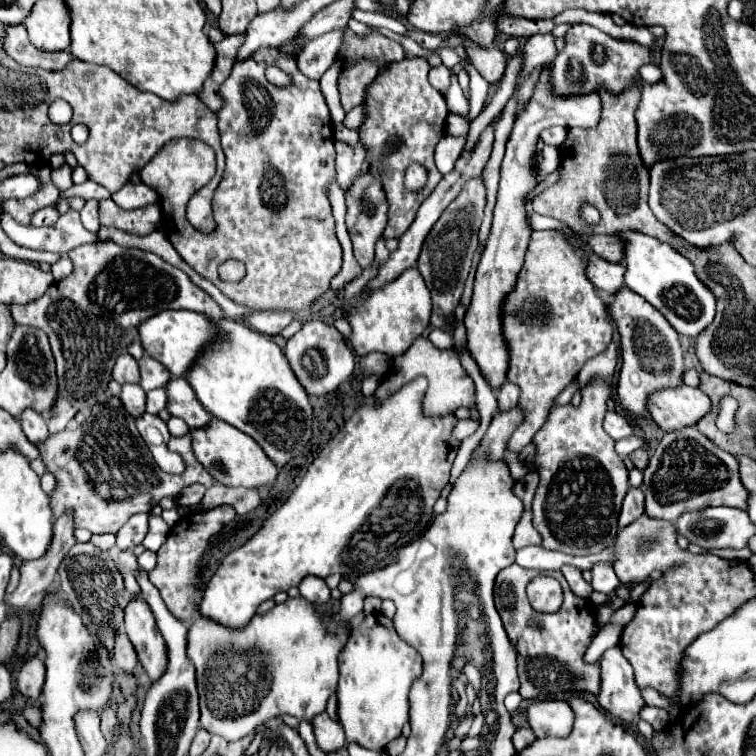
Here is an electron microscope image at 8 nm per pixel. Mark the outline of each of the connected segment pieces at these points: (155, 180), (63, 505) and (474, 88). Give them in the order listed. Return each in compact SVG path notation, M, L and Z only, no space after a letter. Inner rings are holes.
M261 47L251 59L243 61L243 63L235 63L231 75L223 81L223 87L219 87L219 95L223 95L223 107L217 111L217 119L219 119L219 135L221 135L221 145L223 145L223 151L225 151L225 159L227 159L227 165L225 165L225 173L223 173L223 179L219 183L219 187L215 189L215 203L213 203L213 219L215 219L215 227L223 227L223 229L215 229L211 233L203 233L203 231L197 231L195 227L191 227L191 223L187 221L185 217L185 165L177 165L177 159L185 159L187 157L187 147L181 147L179 141L169 141L165 143L165 147L147 163L147 167L143 167L139 171L139 179L141 183L153 187L157 193L161 193L161 209L163 209L163 231L167 233L169 241L173 243L175 251L183 257L183 261L187 265L191 265L199 275L203 275L205 279L209 279L213 285L219 287L219 291L223 295L227 295L231 301L239 303L239 305L245 305L245 307L251 307L251 309L273 309L273 311L295 311L295 313L301 313L301 311L307 311L317 299L321 299L327 291L329 291L329 285L331 285L331 279L341 271L341 263L343 263L343 253L341 253L341 245L335 237L335 221L333 221L333 215L331 215L331 203L329 203L329 197L327 197L327 187L329 183L335 181L335 139L333 139L333 123L331 123L331 115L329 115L329 109L327 109L327 103L325 103L325 97L321 93L321 87L319 87L319 81L313 81L313 79L307 79L295 65L295 57L291 55L283 55L279 49L275 47ZM267 67L279 67L281 71L285 71L289 77L291 77L291 85L289 87L273 87L273 83L267 81L265 77L265 69ZM227 259L239 259L245 263L247 267L247 277L245 277L245 283L223 283L219 277L217 277L217 267L227 261Z
M111 397L101 405L93 407L91 417L79 425L75 431L61 431L57 435L51 435L41 447L43 451L41 459L45 461L45 465L49 465L49 471L57 477L57 491L51 495L51 509L53 509L53 517L57 519L65 509L73 509L75 511L75 527L83 527L89 529L91 533L117 533L119 527L123 527L123 523L127 523L127 519L131 515L137 513L149 513L163 497L177 497L185 487L193 485L193 483L201 483L205 487L213 485L211 475L207 475L207 469L195 459L193 451L191 451L191 435L183 435L183 437L171 437L169 441L169 449L179 453L185 461L185 471L181 475L171 475L161 471L161 467L153 461L143 437L139 435L137 427L135 427L135 419L123 409L119 397Z
M471 63L467 65L467 69L469 69L469 77L471 77L471 85L469 85L469 113L467 113L467 117L475 119L481 113L481 109L483 109L483 105L487 101L489 83L471 67Z

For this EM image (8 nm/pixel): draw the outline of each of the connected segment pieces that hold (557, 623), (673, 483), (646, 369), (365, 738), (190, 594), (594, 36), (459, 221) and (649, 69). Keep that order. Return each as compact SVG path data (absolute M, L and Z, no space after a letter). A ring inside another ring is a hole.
M519 565L505 567L499 571L495 579L495 607L503 619L503 627L517 647L517 663L519 663L519 677L521 677L521 697L523 699L545 699L559 691L589 691L597 693L599 689L599 665L585 665L583 653L593 639L595 615L591 603L579 599L571 593L565 577L561 571L549 571L563 587L563 605L555 613L539 613L531 609L527 599L525 587L529 579L543 575L541 571L523 569Z
M695 427L665 433L643 471L641 491L645 493L645 515L667 521L675 521L683 511L699 511L715 505L747 509L749 495L749 491L741 485L737 459L719 449Z
M621 287L607 307L621 337L621 371L617 381L619 401L631 415L647 415L645 405L649 393L681 383L683 353L677 331L651 303L627 287Z
M371 613L365 617L365 621L353 631L349 637L347 645L343 647L339 655L339 689L337 689L337 699L339 699L339 723L345 729L347 741L355 741L361 747L367 749L385 749L385 745L401 735L401 727L409 719L409 687L415 677L421 673L421 655L405 643L391 619L387 619L383 613Z
M221 505L215 507L211 511L199 511L197 513L197 521L195 521L195 513L185 515L169 533L165 545L157 551L157 565L155 569L149 573L149 581L159 589L167 609L181 621L193 621L199 615L199 601L201 601L201 593L197 589L199 583L199 565L201 565L201 557L207 549L209 537L219 533L221 527L225 523L229 523L235 517L235 509L231 505Z
M573 23L571 29L565 33L563 51L559 51L553 61L553 91L559 95L577 95L597 91L601 85L605 85L609 91L619 93L629 85L633 77L639 77L637 69L645 63L651 63L651 53L647 45L615 39L587 23Z
M477 175L475 179L469 179L467 185L463 185L463 191L449 203L449 207L443 211L439 221L433 225L431 233L427 235L423 243L421 257L417 261L417 269L423 275L433 301L433 313L431 313L431 325L435 329L453 333L455 327L451 323L451 317L455 315L455 307L459 305L465 279L473 265L473 253L477 249L477 233L483 221L483 209L487 203L485 193L485 181L483 175Z
M653 64L642 66L639 73L642 80L650 84L657 83L662 79L659 67Z

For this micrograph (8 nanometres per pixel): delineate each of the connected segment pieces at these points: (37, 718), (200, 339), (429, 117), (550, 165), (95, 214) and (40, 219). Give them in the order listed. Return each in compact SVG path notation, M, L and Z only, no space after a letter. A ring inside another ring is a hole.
M28 703L22 710L24 718L35 728L41 725L41 711L40 708L33 704Z
M167 309L151 319L145 319L139 325L139 339L141 339L145 353L151 355L153 359L157 359L159 363L163 363L171 371L173 377L181 377L187 373L193 359L201 353L203 345L211 341L213 333L215 333L215 329L207 315L187 311L187 309L179 309L179 311Z
M405 57L401 61L389 63L387 69L371 81L363 101L365 119L359 127L359 139L367 149L367 169L371 175L379 177L387 195L389 223L383 233L385 239L399 239L409 229L419 205L431 195L441 179L441 173L433 161L433 153L435 145L445 135L445 117L449 111L445 97L427 81L427 73L429 63L421 57ZM411 161L423 163L423 167L429 171L427 185L417 193L407 193L403 187L403 173Z
M543 145L541 147L541 153L543 153L543 161L541 161L541 169L539 169L539 183L543 183L561 163L561 153L557 147L547 147Z
M87 200L85 207L81 209L81 223L85 229L97 233L97 229L101 227L99 225L99 205L95 200Z
M49 205L49 207L39 209L39 211L33 215L31 225L35 225L35 227L45 227L45 225L53 225L57 219L59 219L57 205Z

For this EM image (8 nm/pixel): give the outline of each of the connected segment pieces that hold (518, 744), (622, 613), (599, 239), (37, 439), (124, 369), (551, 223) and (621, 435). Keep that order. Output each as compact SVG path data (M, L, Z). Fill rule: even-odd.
M529 727L517 729L517 731L515 731L515 735L513 735L513 745L515 745L515 749L517 749L517 751L521 751L521 749L529 747L533 741L535 741L535 735L533 735L533 731L531 731Z
M626 604L618 609L610 619L610 623L625 626L634 617L636 612L635 604Z
M591 235L589 247L595 255L609 263L619 263L623 257L623 243L611 235Z
M33 409L23 411L21 415L21 423L23 423L23 431L29 437L31 443L39 445L43 443L43 439L49 437L49 427L47 427L47 419L39 413L35 413Z
M123 353L119 355L115 367L113 367L113 379L117 383L137 383L139 381L139 367L137 367L137 361L129 355L129 353Z
M532 209L528 210L527 217L529 217L529 224L531 225L531 229L533 231L546 229L559 230L567 235L574 236L574 233L567 227L566 224L551 217L540 216Z
M609 411L609 413L605 415L603 427L605 427L605 431L607 431L615 441L625 439L625 437L631 437L631 435L635 433L635 425L633 425L633 421L627 419L625 415L615 413L615 411Z

